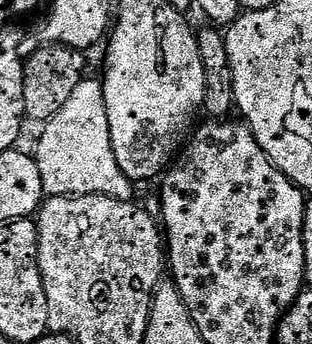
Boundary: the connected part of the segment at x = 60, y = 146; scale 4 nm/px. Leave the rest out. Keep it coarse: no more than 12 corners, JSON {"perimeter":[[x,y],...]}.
{"perimeter":[[84,79],[33,149],[47,197],[135,201],[102,80]]}

